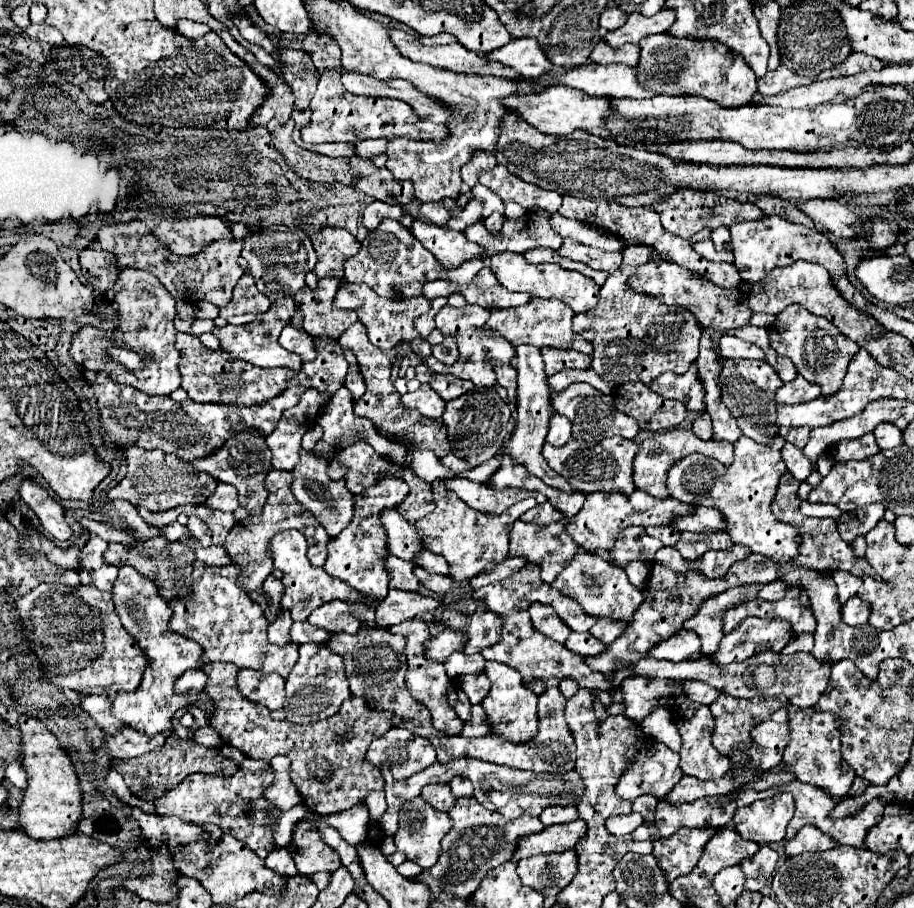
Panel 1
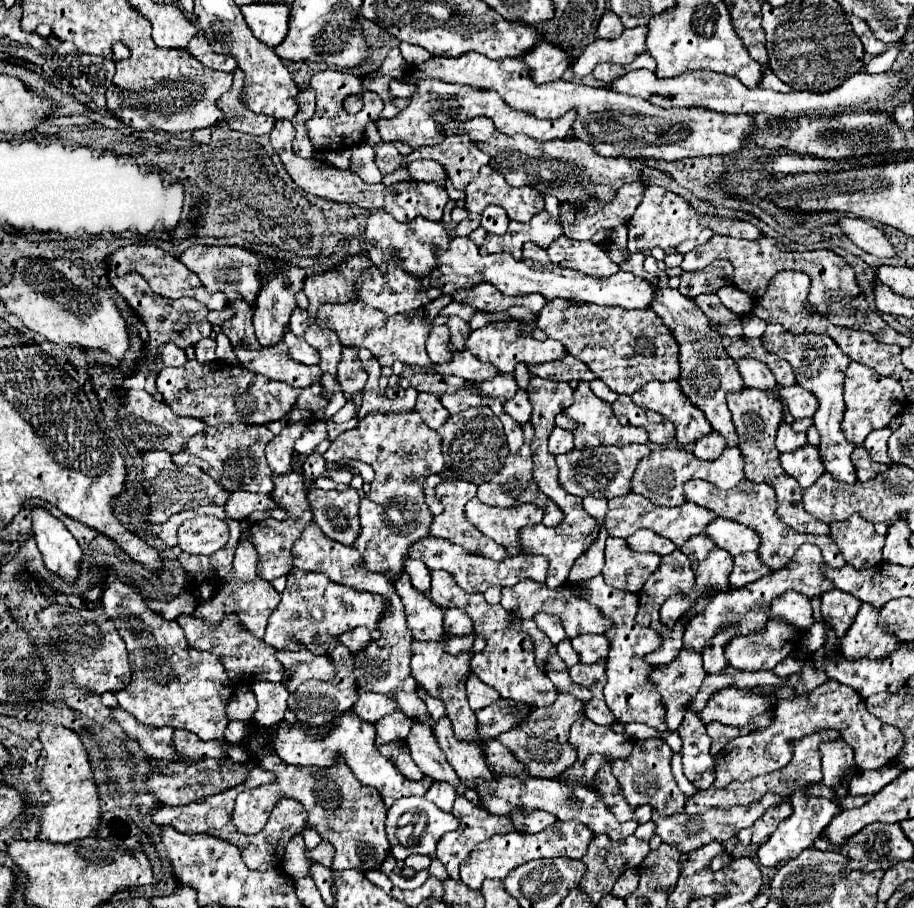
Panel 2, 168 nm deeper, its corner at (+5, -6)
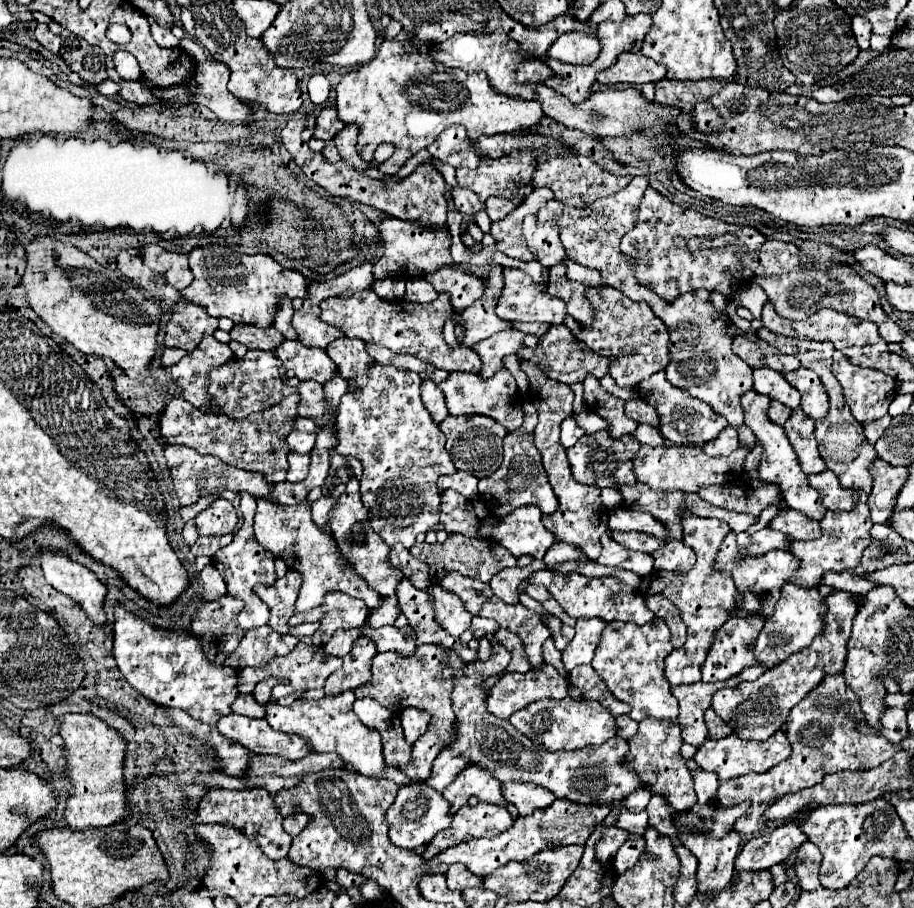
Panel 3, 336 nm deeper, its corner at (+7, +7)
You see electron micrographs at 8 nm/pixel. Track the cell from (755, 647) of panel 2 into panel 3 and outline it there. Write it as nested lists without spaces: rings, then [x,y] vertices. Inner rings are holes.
[[[786,583],[781,588],[780,599],[774,607],[774,613],[766,619],[764,629],[756,637],[752,645],[748,645],[748,651],[754,653],[756,661],[766,663],[768,667],[782,663],[788,655],[808,647],[816,633],[822,631],[822,615],[826,613],[826,607],[822,605],[822,597],[818,591],[812,589],[802,589],[802,587],[792,587],[792,583]]]

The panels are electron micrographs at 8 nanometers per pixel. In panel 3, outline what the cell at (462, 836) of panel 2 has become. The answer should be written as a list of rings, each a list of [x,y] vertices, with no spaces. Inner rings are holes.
[[[478,803],[476,807],[464,805],[454,815],[454,821],[448,829],[440,831],[432,843],[438,849],[446,849],[452,843],[460,843],[462,839],[490,838],[508,829],[514,823],[512,815],[498,805]]]

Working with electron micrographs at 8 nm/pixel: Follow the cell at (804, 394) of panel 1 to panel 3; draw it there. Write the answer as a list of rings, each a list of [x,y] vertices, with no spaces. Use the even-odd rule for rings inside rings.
[[[798,367],[798,369],[790,371],[790,373],[786,373],[786,379],[802,395],[800,407],[808,417],[820,419],[820,417],[826,415],[826,411],[828,411],[828,395],[826,395],[824,385],[820,383],[820,379],[810,369]]]

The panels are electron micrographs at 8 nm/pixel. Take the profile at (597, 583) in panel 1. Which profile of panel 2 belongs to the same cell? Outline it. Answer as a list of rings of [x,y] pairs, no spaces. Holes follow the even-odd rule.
[[[602,574],[594,576],[588,582],[578,582],[570,586],[574,592],[578,592],[582,598],[586,598],[590,604],[600,606],[602,614],[608,616],[614,626],[606,632],[606,638],[610,640],[610,652],[606,658],[606,676],[608,682],[604,686],[604,696],[606,696],[606,704],[608,708],[614,712],[616,720],[622,724],[630,724],[630,722],[640,722],[646,724],[658,732],[668,732],[668,726],[664,722],[664,714],[666,708],[662,704],[662,696],[656,690],[656,686],[650,680],[650,672],[652,672],[652,664],[648,664],[644,658],[658,650],[662,644],[662,636],[658,636],[658,632],[640,626],[636,622],[636,612],[638,612],[638,596],[626,590],[616,590],[612,586],[608,586],[602,578]]]

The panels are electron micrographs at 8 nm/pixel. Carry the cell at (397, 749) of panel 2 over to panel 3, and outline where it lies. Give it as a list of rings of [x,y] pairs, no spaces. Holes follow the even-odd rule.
[[[356,699],[354,712],[367,727],[378,729],[384,745],[384,759],[388,765],[406,767],[412,761],[410,745],[404,741],[398,713],[378,706],[374,699]]]

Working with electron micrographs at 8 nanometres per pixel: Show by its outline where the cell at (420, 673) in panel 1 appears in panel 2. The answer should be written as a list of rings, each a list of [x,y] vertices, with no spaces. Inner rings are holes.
[[[440,720],[436,726],[438,726],[438,728],[434,728],[436,740],[438,740],[440,748],[444,750],[448,762],[456,770],[458,778],[462,780],[462,788],[456,788],[456,794],[464,796],[464,788],[476,790],[474,780],[478,780],[478,778],[482,778],[490,784],[490,780],[494,780],[494,774],[488,770],[480,748],[476,744],[460,742],[452,732],[450,720]]]

